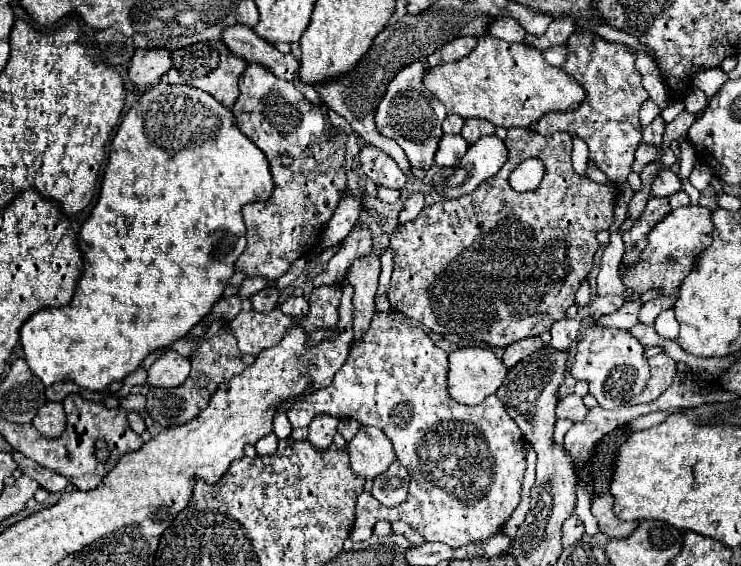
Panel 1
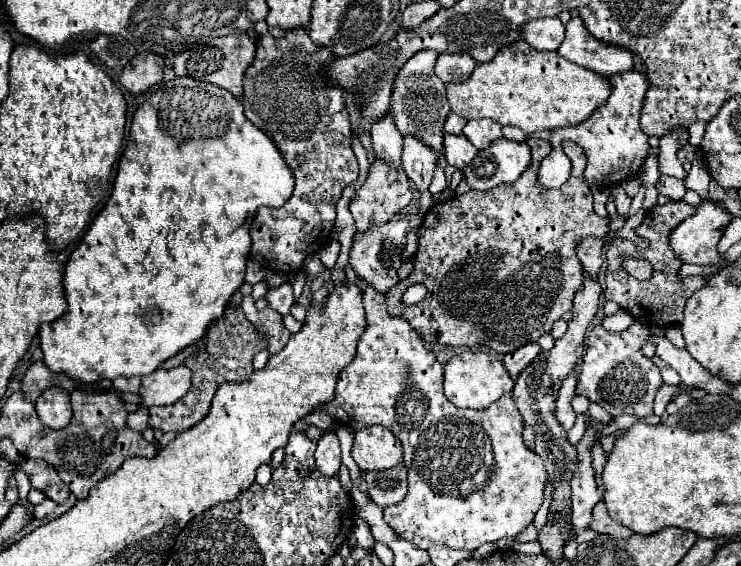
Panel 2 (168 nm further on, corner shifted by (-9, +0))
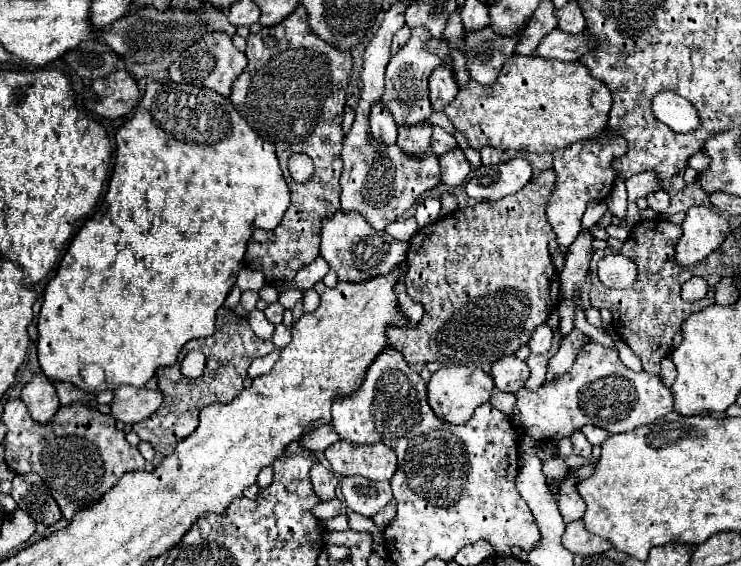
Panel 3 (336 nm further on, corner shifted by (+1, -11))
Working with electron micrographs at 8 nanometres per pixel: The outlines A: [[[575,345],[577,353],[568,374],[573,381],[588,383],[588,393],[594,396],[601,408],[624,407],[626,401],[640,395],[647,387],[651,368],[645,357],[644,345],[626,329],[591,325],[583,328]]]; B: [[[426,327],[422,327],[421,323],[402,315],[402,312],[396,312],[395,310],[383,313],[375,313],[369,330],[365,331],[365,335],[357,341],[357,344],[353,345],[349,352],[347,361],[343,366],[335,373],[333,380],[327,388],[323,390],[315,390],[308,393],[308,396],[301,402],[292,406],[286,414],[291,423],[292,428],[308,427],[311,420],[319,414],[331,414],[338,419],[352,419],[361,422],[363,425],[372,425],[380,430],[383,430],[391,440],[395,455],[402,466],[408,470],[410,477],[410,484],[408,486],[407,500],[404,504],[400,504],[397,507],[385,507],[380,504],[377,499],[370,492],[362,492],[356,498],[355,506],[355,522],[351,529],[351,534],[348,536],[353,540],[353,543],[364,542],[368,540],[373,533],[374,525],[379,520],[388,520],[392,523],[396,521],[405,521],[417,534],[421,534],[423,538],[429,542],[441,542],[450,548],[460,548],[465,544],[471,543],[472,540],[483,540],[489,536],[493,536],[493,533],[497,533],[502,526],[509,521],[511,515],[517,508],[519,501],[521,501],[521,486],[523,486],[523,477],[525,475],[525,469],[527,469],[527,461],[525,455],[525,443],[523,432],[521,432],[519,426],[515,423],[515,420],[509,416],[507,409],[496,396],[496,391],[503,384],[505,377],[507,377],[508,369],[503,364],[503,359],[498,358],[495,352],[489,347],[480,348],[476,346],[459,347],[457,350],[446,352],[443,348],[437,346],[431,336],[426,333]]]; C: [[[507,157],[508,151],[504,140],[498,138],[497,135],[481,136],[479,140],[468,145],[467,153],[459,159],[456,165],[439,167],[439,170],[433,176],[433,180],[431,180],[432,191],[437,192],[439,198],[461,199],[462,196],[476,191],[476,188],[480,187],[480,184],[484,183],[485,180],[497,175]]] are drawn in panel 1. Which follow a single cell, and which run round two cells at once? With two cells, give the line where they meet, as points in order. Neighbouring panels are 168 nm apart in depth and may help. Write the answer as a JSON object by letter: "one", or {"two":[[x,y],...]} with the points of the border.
{"A":"one","B":{"two":[[450,354],[446,383],[448,393],[454,399],[474,405],[489,395],[495,395]]},"C":"one"}

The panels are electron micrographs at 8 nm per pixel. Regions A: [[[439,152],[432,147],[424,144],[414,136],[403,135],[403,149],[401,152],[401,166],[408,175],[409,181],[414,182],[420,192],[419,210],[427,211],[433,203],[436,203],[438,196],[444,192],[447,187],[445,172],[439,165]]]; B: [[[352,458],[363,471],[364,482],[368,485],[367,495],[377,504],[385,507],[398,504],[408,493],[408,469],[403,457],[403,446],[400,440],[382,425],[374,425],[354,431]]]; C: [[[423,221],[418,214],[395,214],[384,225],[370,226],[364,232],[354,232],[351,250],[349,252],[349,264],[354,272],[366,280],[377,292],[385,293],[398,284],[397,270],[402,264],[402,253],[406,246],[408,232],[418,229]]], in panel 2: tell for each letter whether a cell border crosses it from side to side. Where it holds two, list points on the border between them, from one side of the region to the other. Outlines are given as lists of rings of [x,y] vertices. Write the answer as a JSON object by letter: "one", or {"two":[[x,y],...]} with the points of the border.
{"A":{"two":[[438,164],[427,186],[433,202]]},"B":{"two":[[403,463],[398,463],[387,469],[363,471]]},"C":"one"}

